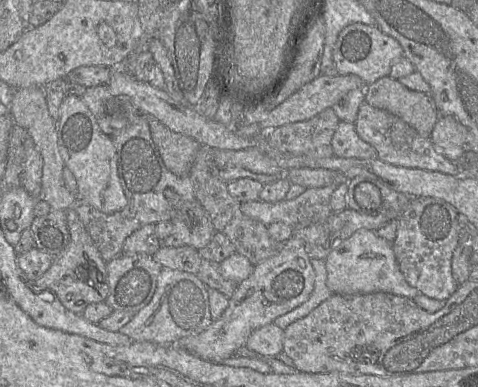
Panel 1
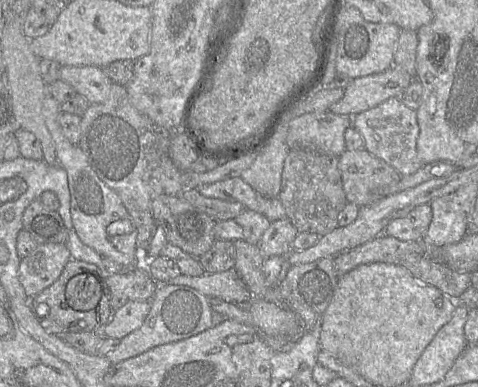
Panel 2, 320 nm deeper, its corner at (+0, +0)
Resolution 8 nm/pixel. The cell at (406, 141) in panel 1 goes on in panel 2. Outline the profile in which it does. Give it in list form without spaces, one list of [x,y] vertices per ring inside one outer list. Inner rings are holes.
[[[397,97],[388,98],[379,105],[354,115],[352,126],[362,135],[365,149],[384,160],[402,176],[411,175],[423,166],[416,149],[420,132],[417,111],[404,105]]]

